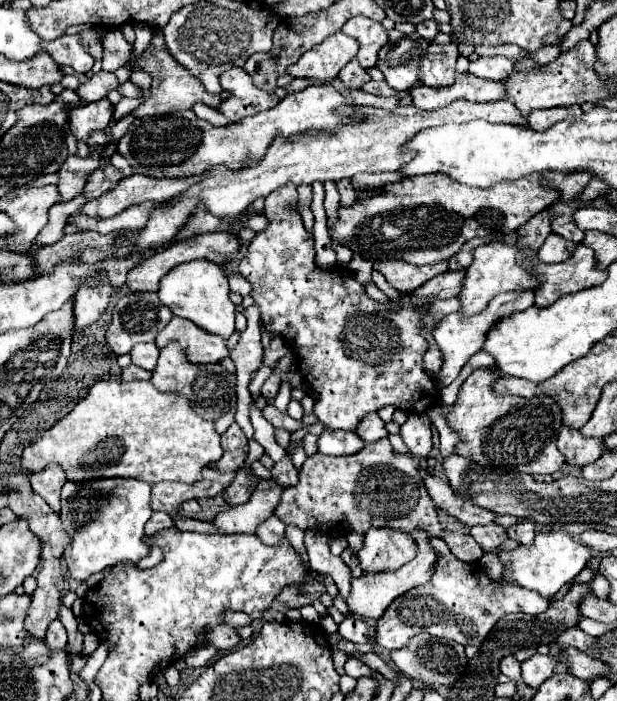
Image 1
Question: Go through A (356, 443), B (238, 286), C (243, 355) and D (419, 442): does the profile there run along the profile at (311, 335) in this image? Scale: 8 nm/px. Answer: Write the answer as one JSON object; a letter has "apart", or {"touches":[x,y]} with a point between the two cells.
{"A":{"touches":[339,429]},"B":{"touches":[247,280]},"C":{"touches":[259,310]},"D":{"touches":[417,412]}}

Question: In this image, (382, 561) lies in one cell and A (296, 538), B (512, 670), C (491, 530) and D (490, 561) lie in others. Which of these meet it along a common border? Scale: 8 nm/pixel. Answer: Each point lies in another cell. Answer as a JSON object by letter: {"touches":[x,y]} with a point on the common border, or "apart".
{"A":"apart","B":"apart","C":"apart","D":"apart"}

